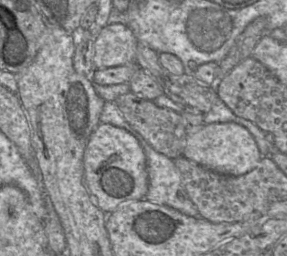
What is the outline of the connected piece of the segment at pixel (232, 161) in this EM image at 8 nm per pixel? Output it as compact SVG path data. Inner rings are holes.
M233 122L203 124L196 132L186 136L182 156L229 176L240 176L253 170L262 157L250 132Z

